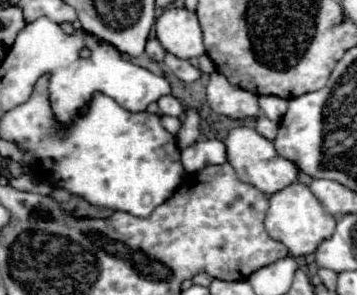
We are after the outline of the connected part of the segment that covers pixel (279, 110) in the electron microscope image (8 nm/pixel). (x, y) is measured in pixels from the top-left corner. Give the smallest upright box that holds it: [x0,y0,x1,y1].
[260,95,288,121]

